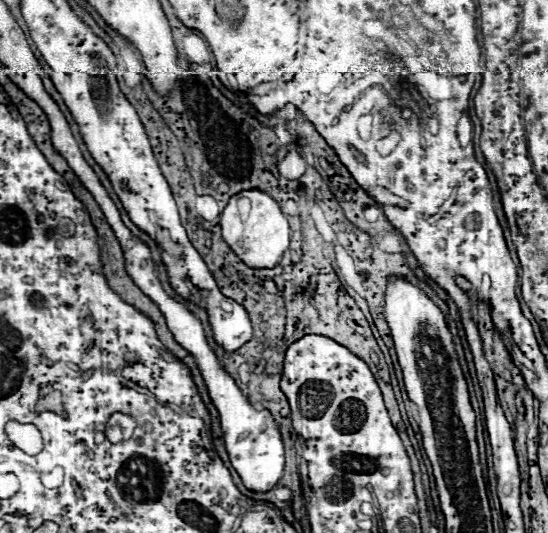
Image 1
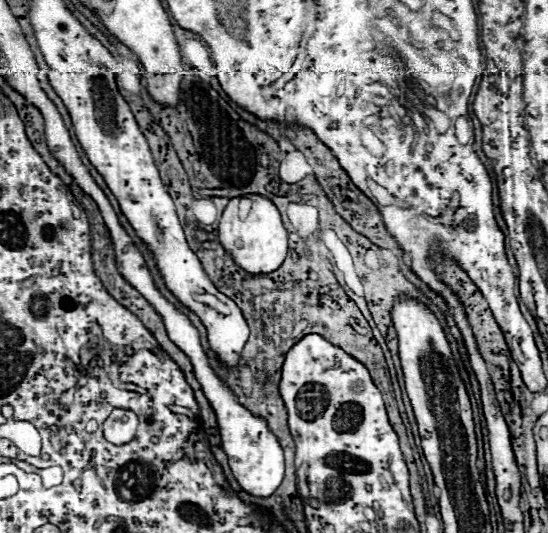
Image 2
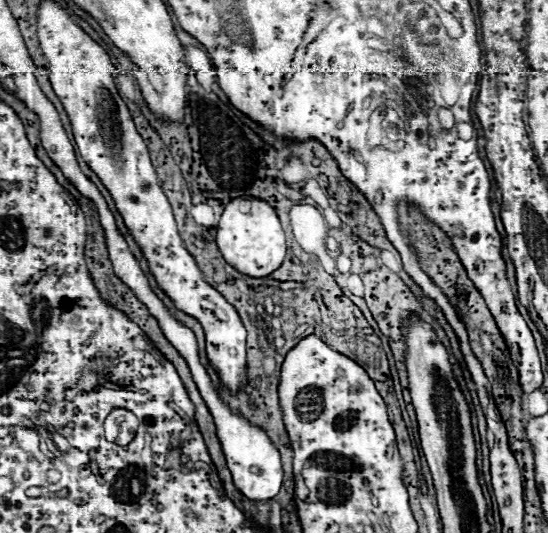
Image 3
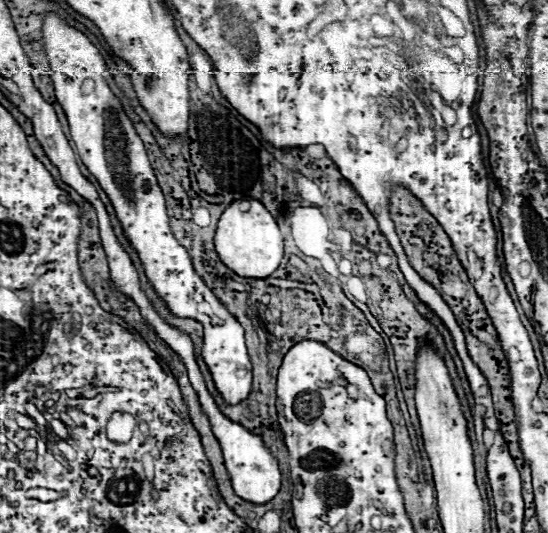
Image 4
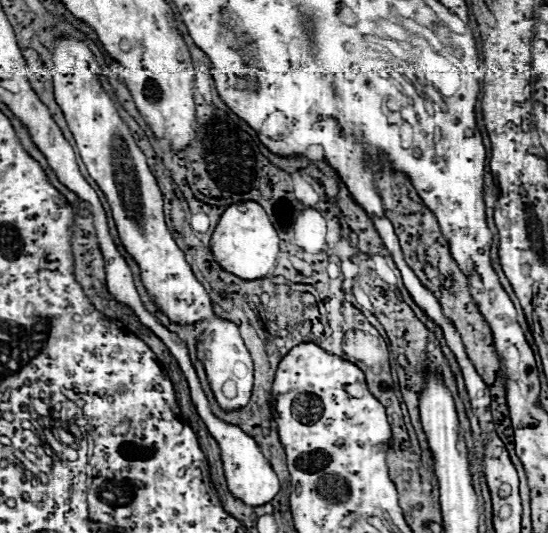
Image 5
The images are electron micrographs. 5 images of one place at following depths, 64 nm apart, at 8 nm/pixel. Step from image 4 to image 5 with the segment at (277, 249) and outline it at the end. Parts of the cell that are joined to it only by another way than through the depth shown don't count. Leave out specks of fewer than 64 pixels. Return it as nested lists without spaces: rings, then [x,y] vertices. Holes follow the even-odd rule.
[[[252,200],[230,204],[224,210],[212,234],[210,246],[212,246],[212,254],[216,262],[222,268],[226,268],[226,272],[234,272],[234,276],[242,280],[266,278],[274,270],[278,254],[280,254],[280,238],[274,224],[270,222],[264,208]]]

